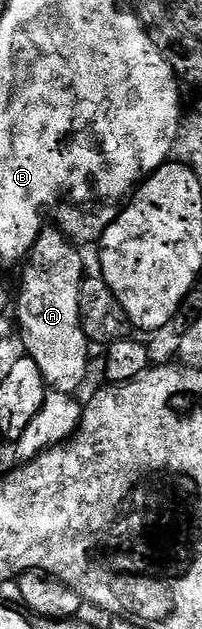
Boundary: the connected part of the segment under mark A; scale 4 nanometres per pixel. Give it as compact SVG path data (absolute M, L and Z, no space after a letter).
M57 226L43 227L36 238L22 272L22 289L18 292L18 328L22 331L25 355L40 366L40 374L46 380L47 389L56 392L77 393L77 388L86 380L90 368L91 341L87 340L80 322L80 286L84 279L82 256L79 249Z

